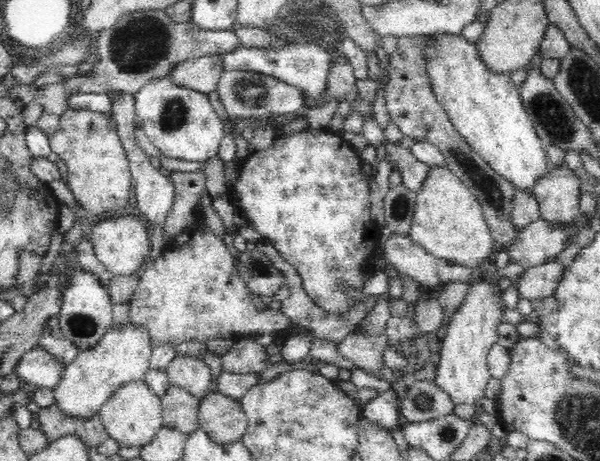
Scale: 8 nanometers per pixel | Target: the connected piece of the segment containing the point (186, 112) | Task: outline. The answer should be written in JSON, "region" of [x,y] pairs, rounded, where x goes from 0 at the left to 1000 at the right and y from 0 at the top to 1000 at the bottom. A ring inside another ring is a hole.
{"region":[[[273,167],[247,178],[222,206],[228,278],[240,284],[273,338],[342,351],[365,330],[373,269],[357,241],[345,202],[298,187],[287,169]]]}

